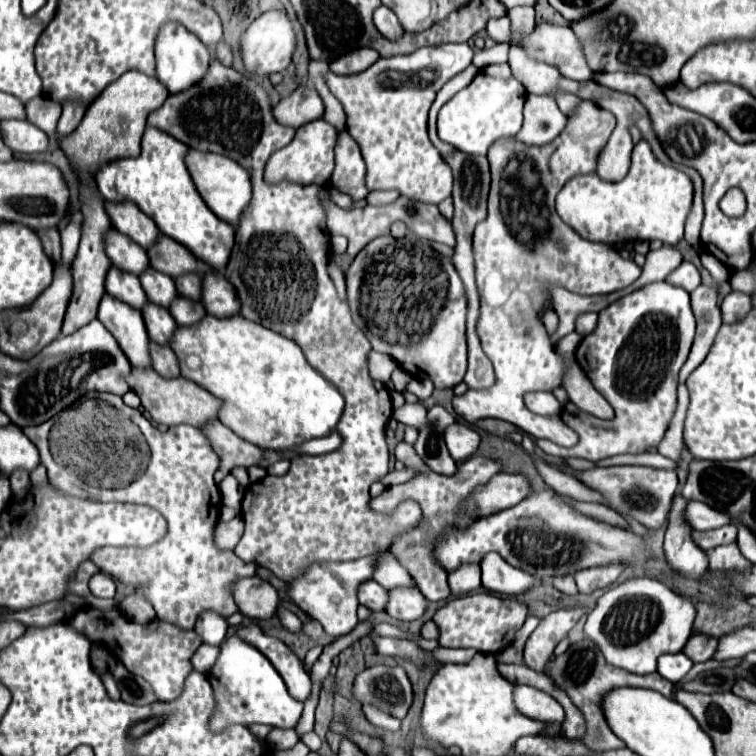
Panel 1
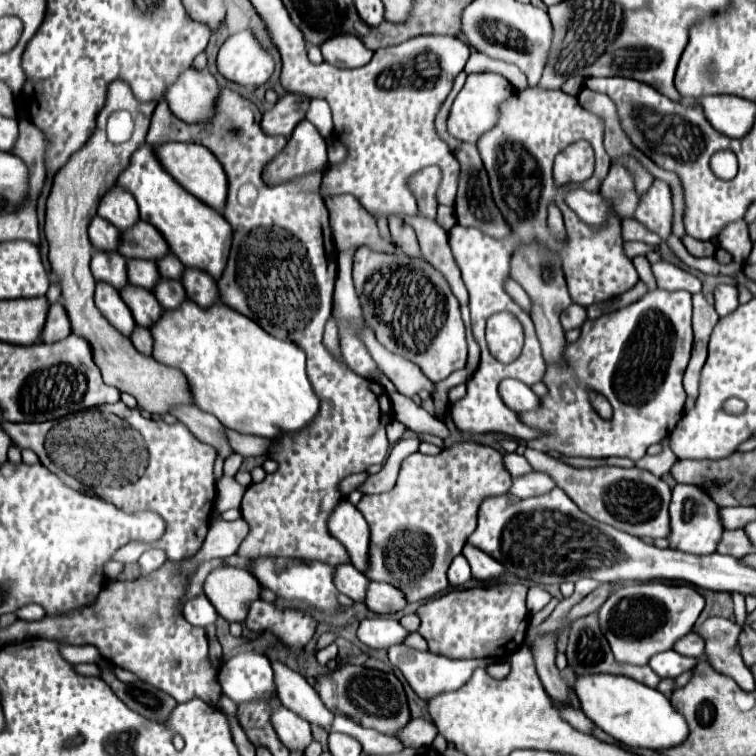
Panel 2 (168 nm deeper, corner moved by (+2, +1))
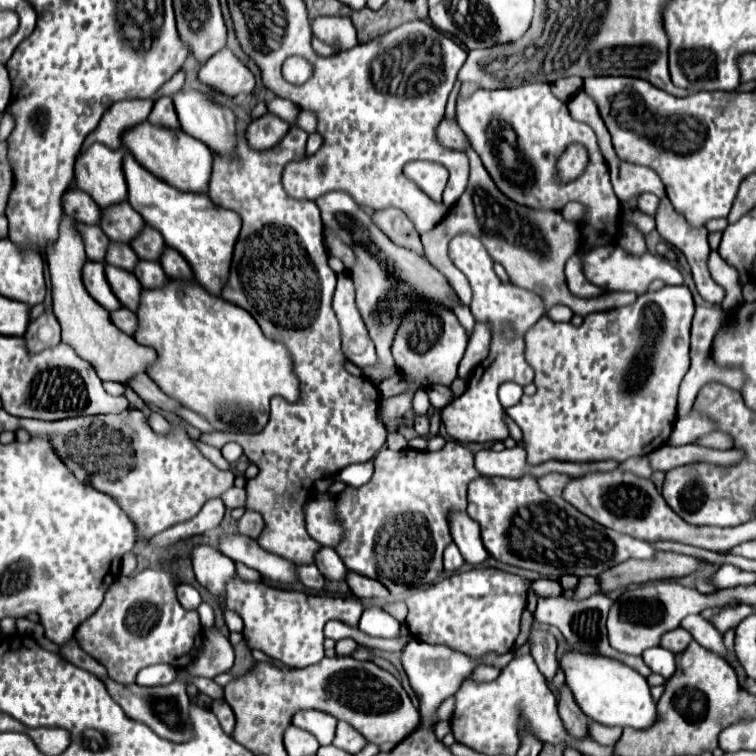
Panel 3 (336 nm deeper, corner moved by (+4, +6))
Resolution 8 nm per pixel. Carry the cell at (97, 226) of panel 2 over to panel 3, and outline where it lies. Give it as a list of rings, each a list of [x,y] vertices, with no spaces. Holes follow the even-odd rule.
[[[69,188],[65,192],[63,208],[77,222],[83,222],[89,226],[99,226],[101,222],[101,208],[97,208],[97,204],[93,204],[93,200],[79,188]]]

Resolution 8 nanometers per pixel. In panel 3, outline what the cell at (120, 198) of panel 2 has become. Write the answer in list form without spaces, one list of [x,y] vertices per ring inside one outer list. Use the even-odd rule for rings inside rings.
[[[93,144],[85,154],[77,156],[77,162],[75,162],[77,188],[87,192],[103,210],[127,200],[127,182],[121,168],[123,156],[125,156],[125,150],[109,150],[103,144]]]

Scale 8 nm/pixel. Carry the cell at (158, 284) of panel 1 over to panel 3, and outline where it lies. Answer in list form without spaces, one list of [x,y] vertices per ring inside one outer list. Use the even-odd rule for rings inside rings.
[[[111,244],[109,252],[107,252],[107,264],[123,268],[127,272],[133,272],[133,268],[137,266],[139,256],[131,250],[129,244]]]

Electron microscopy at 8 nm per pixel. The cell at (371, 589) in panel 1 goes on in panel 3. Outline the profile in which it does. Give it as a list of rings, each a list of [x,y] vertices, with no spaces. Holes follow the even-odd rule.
[[[325,548],[317,552],[315,556],[315,564],[317,568],[321,570],[321,574],[327,578],[327,580],[335,580],[335,582],[341,582],[347,578],[347,568],[343,564],[343,560],[337,556],[337,552],[333,548]]]

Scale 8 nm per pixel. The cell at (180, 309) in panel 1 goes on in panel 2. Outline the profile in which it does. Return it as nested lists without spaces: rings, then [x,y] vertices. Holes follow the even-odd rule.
[[[165,277],[157,281],[153,295],[161,303],[163,309],[175,309],[177,305],[181,305],[187,299],[183,285],[179,281],[171,281],[171,279],[165,279]]]

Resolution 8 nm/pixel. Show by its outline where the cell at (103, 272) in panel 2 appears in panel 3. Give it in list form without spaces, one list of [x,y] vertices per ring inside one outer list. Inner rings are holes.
[[[79,224],[79,232],[85,240],[85,252],[91,262],[105,262],[107,248],[109,248],[109,238],[101,232],[101,228],[89,228],[85,224]]]

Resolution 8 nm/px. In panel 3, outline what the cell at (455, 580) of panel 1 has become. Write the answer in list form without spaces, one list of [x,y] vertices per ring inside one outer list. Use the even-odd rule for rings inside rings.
[[[449,544],[447,548],[445,548],[445,572],[449,572],[449,574],[453,574],[453,572],[457,572],[461,566],[463,566],[463,556],[461,556],[461,552],[455,548],[455,544]]]

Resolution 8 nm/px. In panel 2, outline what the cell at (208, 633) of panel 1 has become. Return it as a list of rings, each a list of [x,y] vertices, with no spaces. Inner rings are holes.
[[[199,595],[199,597],[193,597],[193,599],[185,601],[185,605],[183,605],[183,617],[191,625],[207,627],[207,625],[215,623],[217,611],[215,611],[215,607],[211,605],[211,601],[205,595]]]

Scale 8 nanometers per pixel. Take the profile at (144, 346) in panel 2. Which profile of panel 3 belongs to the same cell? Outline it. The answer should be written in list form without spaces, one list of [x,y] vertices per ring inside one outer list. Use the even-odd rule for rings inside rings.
[[[121,308],[121,310],[113,312],[113,314],[111,314],[111,320],[113,320],[113,324],[115,324],[119,330],[123,330],[123,332],[129,334],[129,336],[133,336],[135,330],[137,330],[137,326],[139,326],[137,314],[131,312],[131,310],[127,310],[127,308]]]

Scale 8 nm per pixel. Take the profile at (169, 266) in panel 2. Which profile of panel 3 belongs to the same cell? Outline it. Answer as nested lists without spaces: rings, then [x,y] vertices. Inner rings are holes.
[[[145,226],[141,236],[137,236],[137,240],[133,240],[131,248],[137,252],[137,256],[141,256],[141,260],[159,262],[163,256],[163,250],[165,250],[165,242],[157,230],[153,230],[151,226]]]

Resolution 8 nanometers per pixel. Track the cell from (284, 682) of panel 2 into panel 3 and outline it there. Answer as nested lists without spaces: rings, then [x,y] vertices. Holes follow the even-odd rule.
[[[301,710],[301,712],[295,712],[293,724],[297,728],[303,728],[307,732],[313,732],[313,736],[319,740],[319,744],[325,746],[325,744],[331,744],[333,742],[337,720],[333,716],[329,716],[327,712]]]

